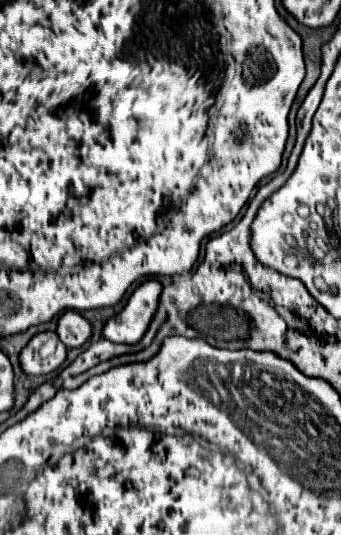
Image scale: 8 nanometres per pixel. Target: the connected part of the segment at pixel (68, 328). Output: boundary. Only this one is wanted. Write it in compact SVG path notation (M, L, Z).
M68 311L64 313L60 319L58 319L58 327L56 327L56 333L60 337L60 341L72 349L72 347L82 347L90 333L92 333L92 327L90 323L76 311Z

